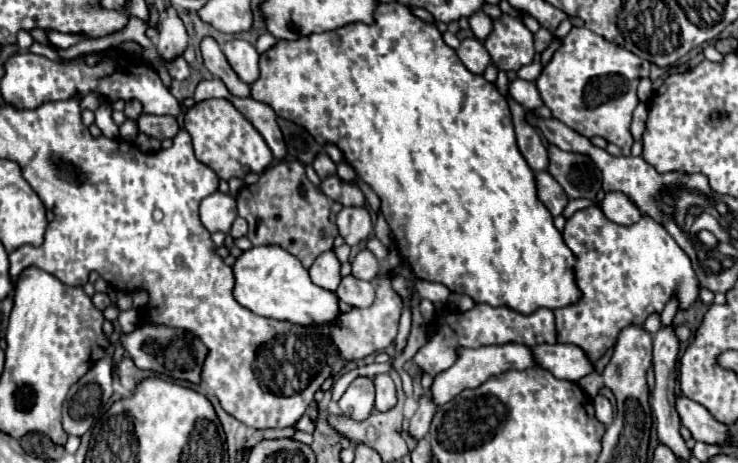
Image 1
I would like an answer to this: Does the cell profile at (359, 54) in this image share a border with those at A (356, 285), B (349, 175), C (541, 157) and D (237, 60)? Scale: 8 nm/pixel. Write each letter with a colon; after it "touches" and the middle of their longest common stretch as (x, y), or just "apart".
A: apart
B: touches (352, 167)
C: touches (516, 138)
D: touches (259, 70)

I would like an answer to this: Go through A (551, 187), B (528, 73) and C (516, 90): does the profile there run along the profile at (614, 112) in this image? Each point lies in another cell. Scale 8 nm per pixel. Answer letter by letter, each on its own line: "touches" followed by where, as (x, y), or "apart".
A: apart
B: touches (539, 75)
C: touches (538, 93)

